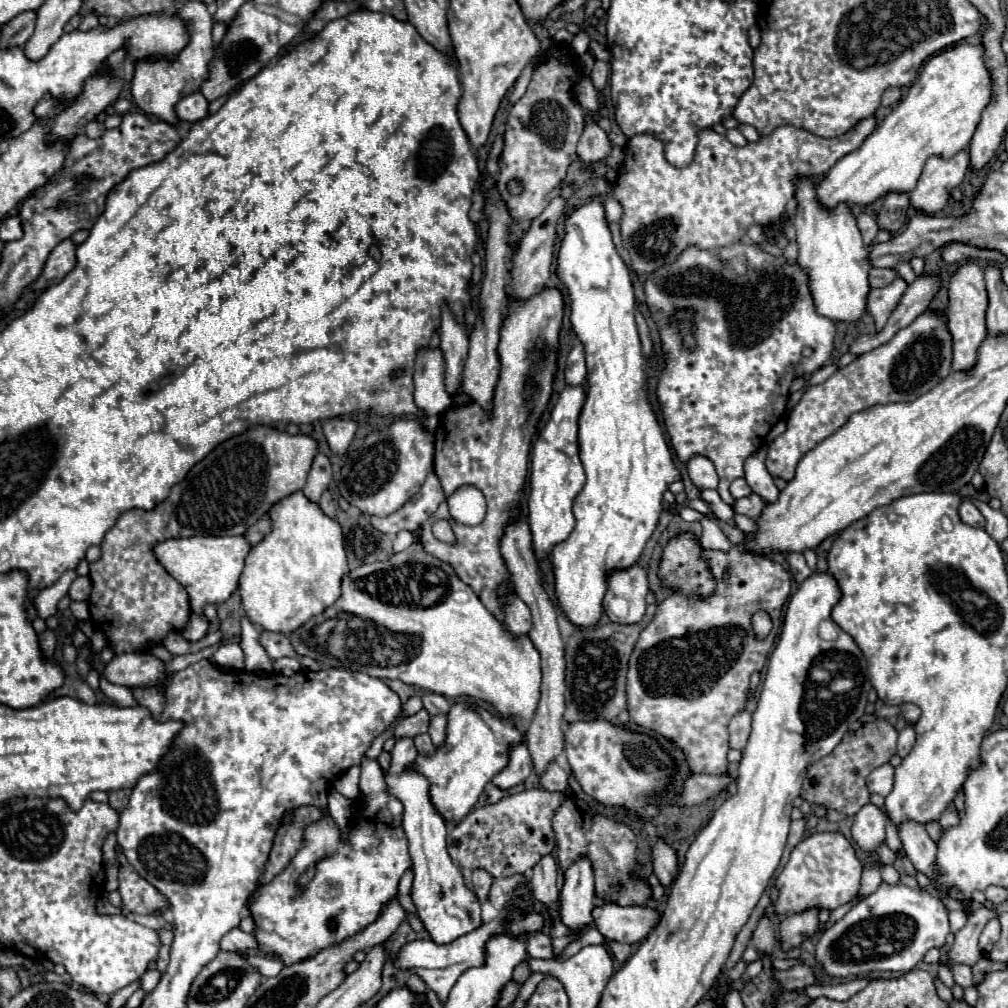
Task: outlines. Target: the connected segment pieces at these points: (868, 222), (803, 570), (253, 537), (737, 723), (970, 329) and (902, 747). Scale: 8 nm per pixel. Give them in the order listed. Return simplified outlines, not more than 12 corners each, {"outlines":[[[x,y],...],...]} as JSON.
{"outlines":[[[868,213],[858,217],[858,229],[864,245],[874,241],[878,233],[876,219]],[[786,553],[790,573],[802,583],[812,573],[802,553]],[[270,517],[248,529],[244,537],[250,545],[256,545],[270,531]],[[742,711],[730,721],[730,747],[748,743],[752,715]],[[976,263],[948,285],[954,371],[976,365],[988,293]],[[904,727],[898,737],[898,755],[906,757],[916,741],[914,727]]]}

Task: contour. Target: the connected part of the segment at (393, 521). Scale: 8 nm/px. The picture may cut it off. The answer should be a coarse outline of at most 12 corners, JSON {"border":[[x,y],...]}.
{"border":[[434,473],[412,501],[388,517],[370,517],[374,529],[416,531],[446,499]]}

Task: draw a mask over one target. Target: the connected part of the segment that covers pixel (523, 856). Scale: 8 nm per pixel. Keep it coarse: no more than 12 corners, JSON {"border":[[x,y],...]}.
{"border":[[530,789],[450,827],[460,869],[530,873],[562,793]]}

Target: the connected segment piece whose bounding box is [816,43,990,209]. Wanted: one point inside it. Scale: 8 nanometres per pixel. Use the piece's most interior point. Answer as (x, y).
(937, 118)

